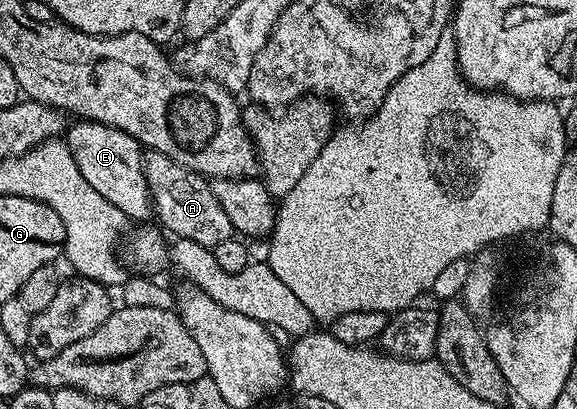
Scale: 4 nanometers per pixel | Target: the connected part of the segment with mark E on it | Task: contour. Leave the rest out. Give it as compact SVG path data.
M79 119L74 123L76 125L72 129L70 126L66 130L65 143L73 155L73 163L77 163L77 171L81 171L81 175L85 175L86 181L89 182L89 187L93 187L93 191L98 191L103 198L109 199L109 203L113 203L113 207L117 207L117 211L121 211L124 218L131 220L132 217L135 221L143 221L147 216L150 215L151 217L153 206L150 189L146 183L145 153L138 139L125 131L114 129L111 125L103 125L99 121Z

